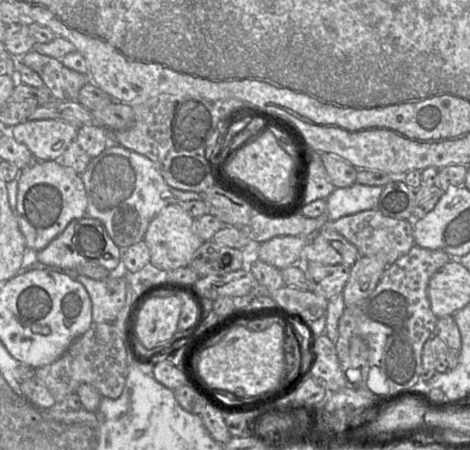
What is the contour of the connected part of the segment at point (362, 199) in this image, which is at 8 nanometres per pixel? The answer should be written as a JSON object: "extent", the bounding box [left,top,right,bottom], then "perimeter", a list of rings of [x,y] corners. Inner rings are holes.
{"extent":[326,183,382,220],"perimeter":[[[354,183],[345,188],[335,188],[326,198],[327,218],[337,220],[361,211],[377,209],[382,186]]]}

